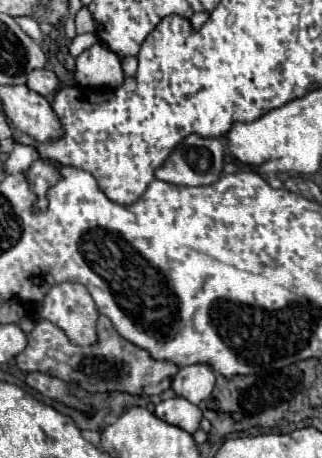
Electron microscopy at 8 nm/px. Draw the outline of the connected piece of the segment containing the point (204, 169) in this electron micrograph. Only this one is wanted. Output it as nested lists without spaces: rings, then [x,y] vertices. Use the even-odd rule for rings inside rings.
[[[190,135],[156,171],[156,179],[180,187],[212,185],[222,177],[224,151],[226,147],[218,139]]]

